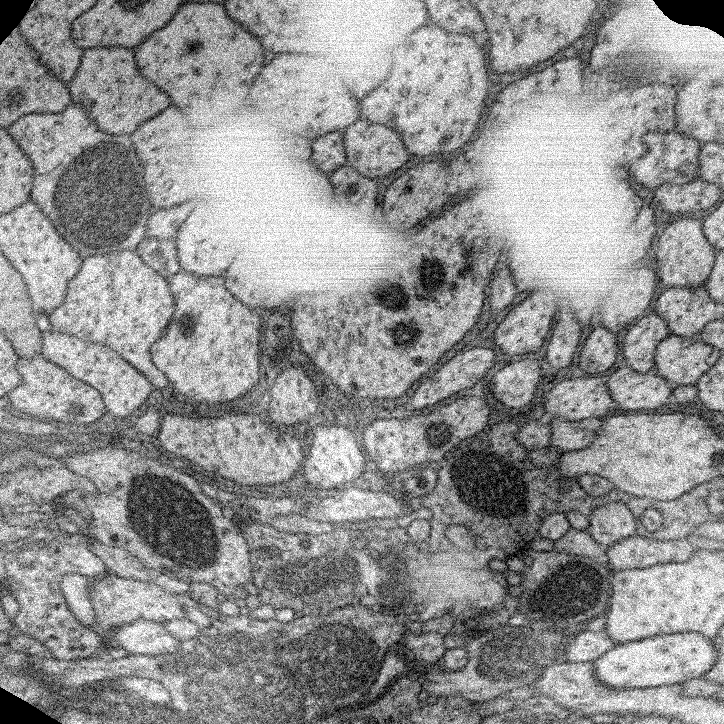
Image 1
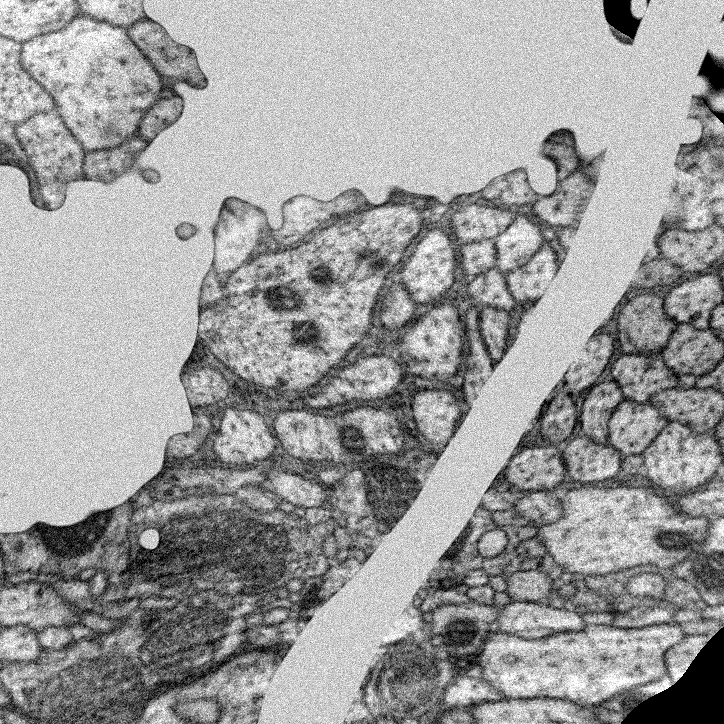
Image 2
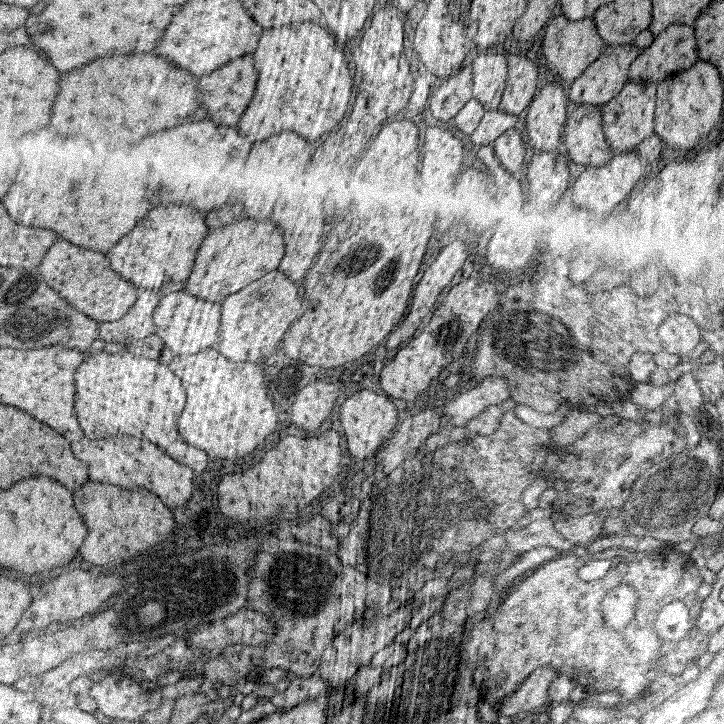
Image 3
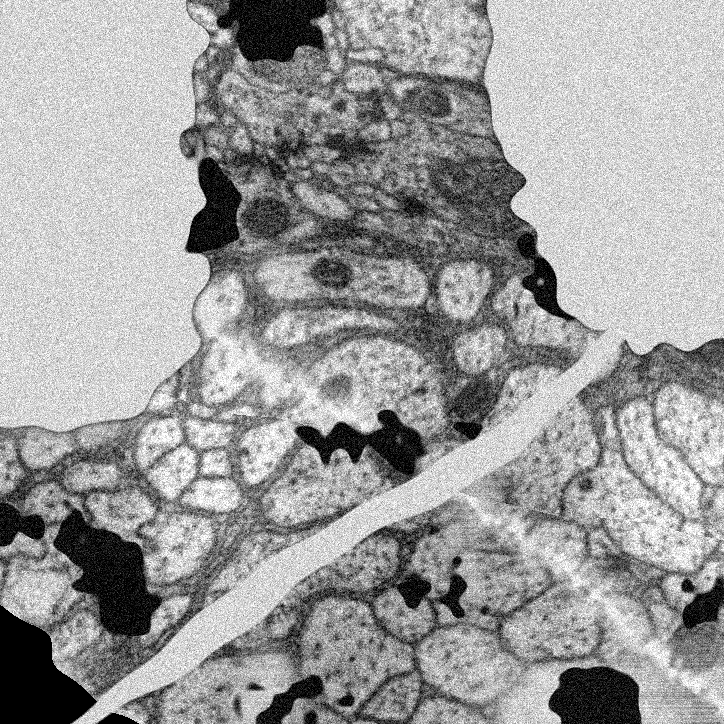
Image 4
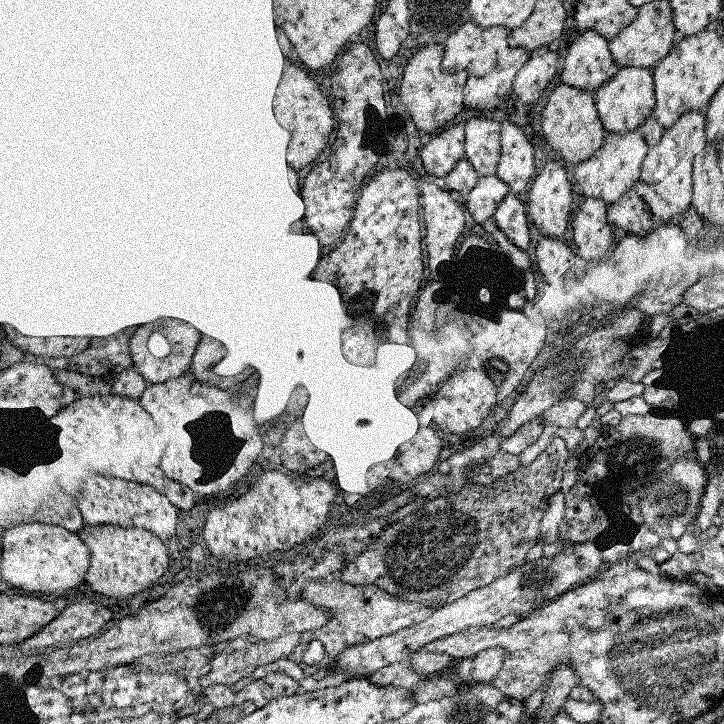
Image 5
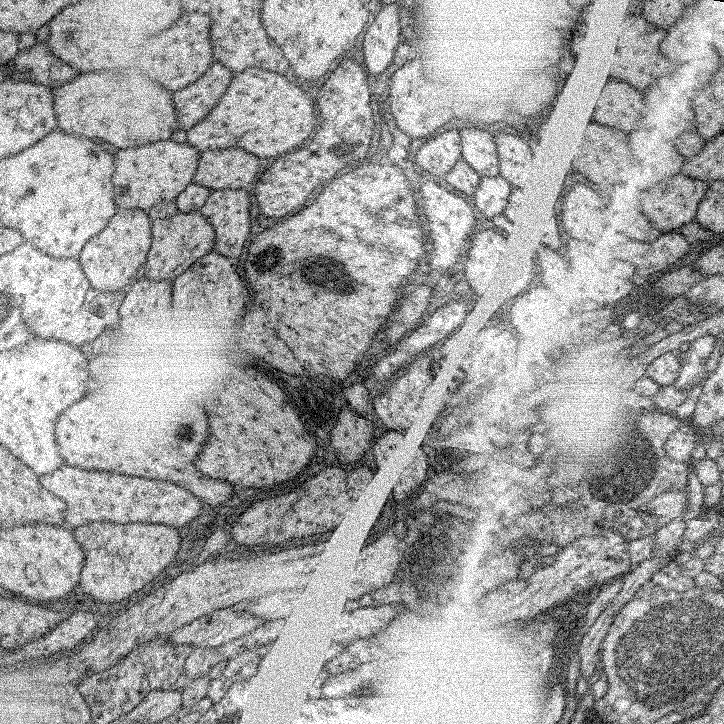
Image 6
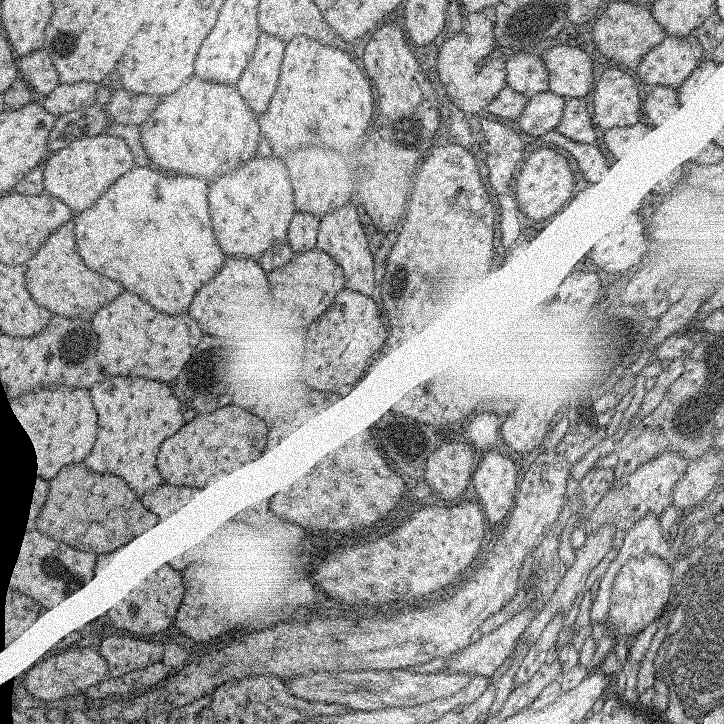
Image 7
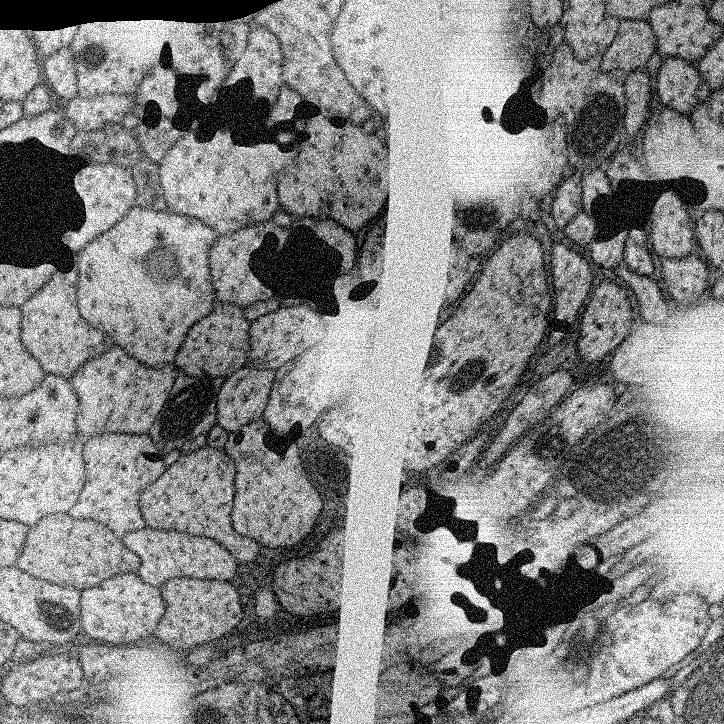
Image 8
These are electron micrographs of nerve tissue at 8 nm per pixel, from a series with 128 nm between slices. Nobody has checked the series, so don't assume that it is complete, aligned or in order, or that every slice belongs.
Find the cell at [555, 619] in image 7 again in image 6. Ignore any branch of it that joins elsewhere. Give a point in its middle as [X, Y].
[343, 684]

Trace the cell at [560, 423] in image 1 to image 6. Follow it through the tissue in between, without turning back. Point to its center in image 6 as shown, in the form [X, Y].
[722, 290]

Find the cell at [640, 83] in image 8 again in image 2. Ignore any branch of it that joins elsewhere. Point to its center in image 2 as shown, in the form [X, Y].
[659, 273]

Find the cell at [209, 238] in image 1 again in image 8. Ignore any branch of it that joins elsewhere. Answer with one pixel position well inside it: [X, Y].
[244, 397]

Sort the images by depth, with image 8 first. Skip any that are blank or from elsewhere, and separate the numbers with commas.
8, 7, 6, 5, 4, 3, 2, 1

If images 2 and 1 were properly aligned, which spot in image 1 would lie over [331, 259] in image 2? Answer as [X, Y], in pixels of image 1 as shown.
[442, 260]

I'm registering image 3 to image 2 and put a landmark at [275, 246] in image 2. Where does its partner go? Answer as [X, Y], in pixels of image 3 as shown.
[338, 214]

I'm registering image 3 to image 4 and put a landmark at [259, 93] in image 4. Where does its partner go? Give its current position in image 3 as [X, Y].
[676, 444]

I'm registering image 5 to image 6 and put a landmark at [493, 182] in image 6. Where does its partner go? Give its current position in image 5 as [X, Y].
[491, 186]

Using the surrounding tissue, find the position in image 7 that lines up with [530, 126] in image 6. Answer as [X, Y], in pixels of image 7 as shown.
[582, 27]

